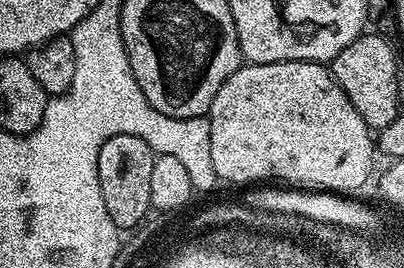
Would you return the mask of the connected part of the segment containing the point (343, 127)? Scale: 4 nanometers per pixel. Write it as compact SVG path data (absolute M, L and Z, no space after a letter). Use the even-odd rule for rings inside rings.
M280 61L262 65L242 64L241 68L235 71L235 75L231 75L227 79L227 83L223 83L223 87L219 87L207 116L211 127L211 163L215 163L215 171L222 182L230 181L233 185L239 185L238 187L256 186L258 183L284 183L286 186L300 187L303 190L349 195L353 193L352 189L367 184L369 176L373 173L374 134L369 125L363 123L363 115L359 115L359 111L355 111L355 107L351 107L351 99L347 99L343 87L339 87L332 72L320 61Z

